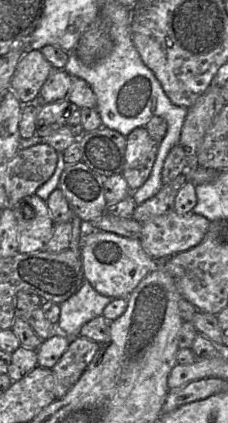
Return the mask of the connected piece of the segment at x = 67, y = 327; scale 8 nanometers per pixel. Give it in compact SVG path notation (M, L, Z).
M88 281L80 290L60 305L57 331L67 337L80 336L80 330L89 321L103 314L105 307L116 298L99 294Z

